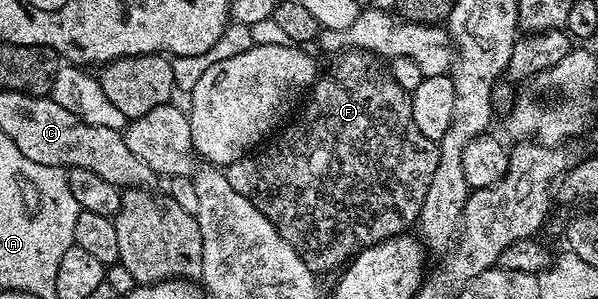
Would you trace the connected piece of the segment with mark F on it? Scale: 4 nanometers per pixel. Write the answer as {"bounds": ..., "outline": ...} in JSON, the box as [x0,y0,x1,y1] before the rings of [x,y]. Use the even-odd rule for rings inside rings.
{"bounds":[226,49,440,273],"outline":[[[345,49],[333,59],[332,68],[312,84],[304,112],[279,132],[280,140],[261,146],[226,168],[230,186],[276,226],[314,273],[335,272],[363,247],[405,234],[420,218],[440,152],[437,140],[423,135],[414,122],[411,94],[379,67],[377,56]]]}

